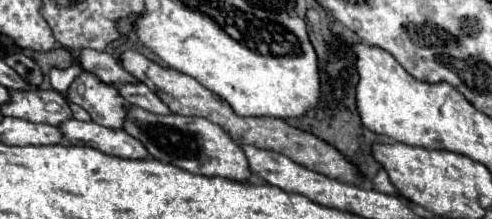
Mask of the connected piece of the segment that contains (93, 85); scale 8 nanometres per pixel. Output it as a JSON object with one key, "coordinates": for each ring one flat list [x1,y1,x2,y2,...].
{"coordinates":[[88,70,82,72,66,92,68,102,82,106,96,124,106,128,124,128,128,106,118,88,102,82]]}

